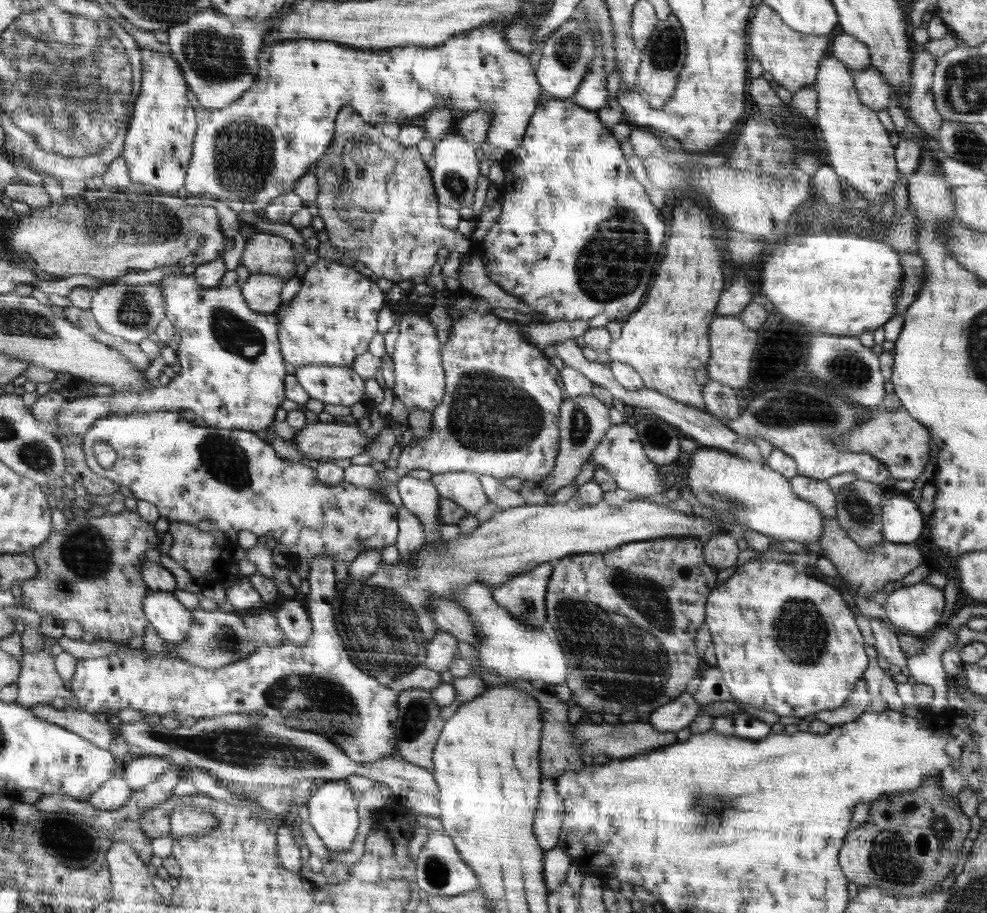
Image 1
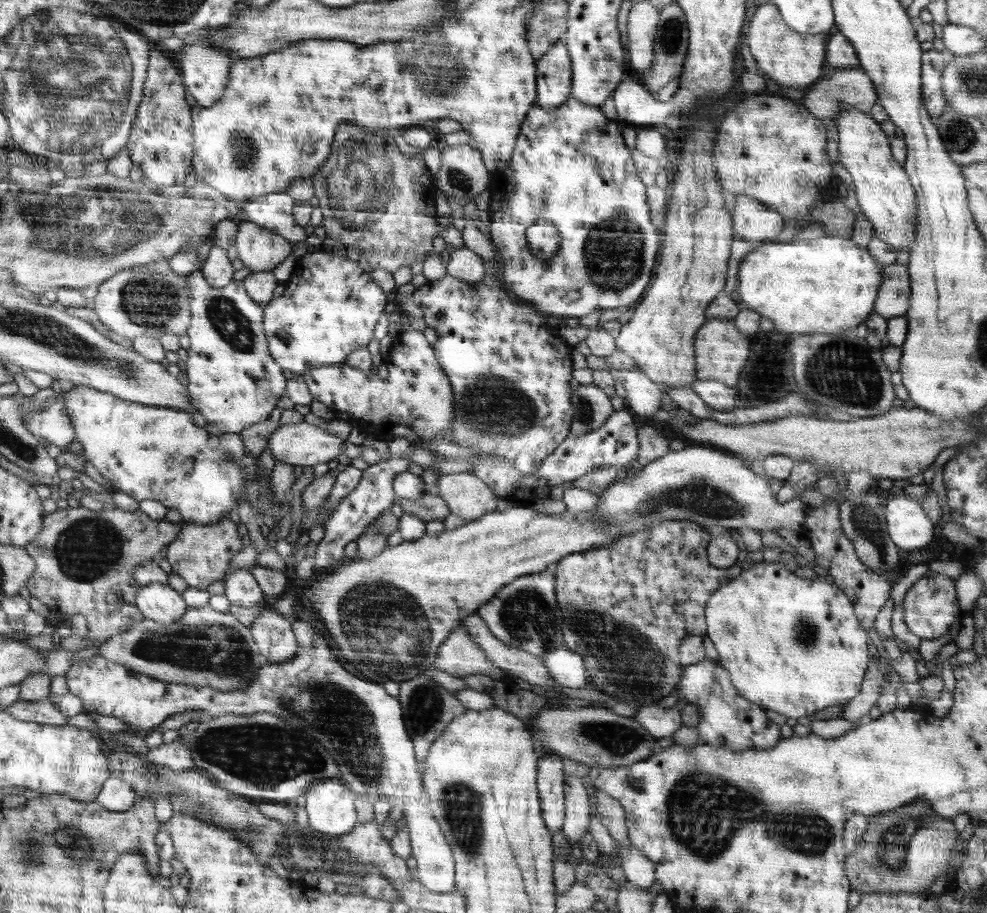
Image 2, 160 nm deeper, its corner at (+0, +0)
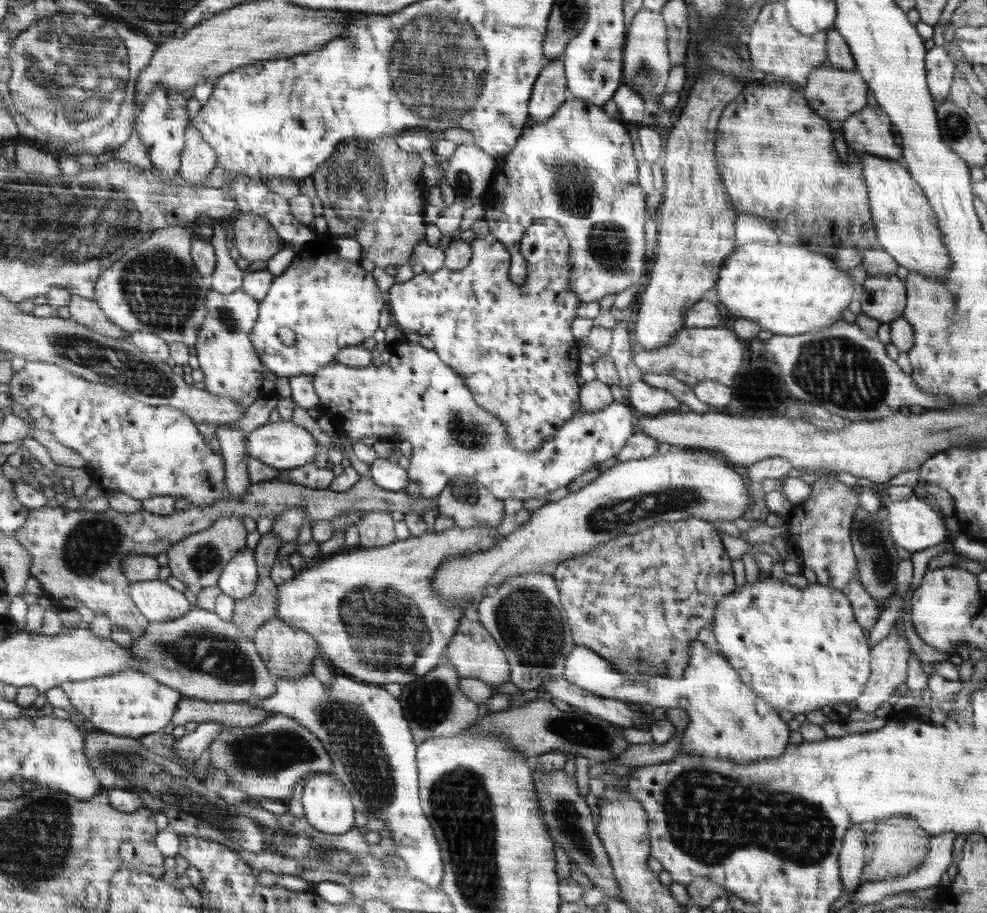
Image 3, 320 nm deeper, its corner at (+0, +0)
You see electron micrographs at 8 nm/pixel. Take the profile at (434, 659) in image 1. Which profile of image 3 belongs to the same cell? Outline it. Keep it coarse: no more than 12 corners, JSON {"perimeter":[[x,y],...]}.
{"perimeter":[[462,616],[446,661],[460,678],[511,682],[505,652]]}

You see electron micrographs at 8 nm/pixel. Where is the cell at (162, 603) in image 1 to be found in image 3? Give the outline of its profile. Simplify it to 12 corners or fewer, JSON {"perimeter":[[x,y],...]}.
{"perimeter":[[160,579],[132,583],[139,611],[154,622],[192,607]]}

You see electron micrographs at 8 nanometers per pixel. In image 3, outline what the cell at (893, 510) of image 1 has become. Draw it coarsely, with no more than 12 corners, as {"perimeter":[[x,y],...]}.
{"perimeter":[[922,497],[885,503],[906,551],[946,542],[949,529]]}

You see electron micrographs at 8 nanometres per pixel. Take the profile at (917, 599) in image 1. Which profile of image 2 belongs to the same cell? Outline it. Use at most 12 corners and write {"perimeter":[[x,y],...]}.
{"perimeter":[[928,570],[903,598],[921,639],[948,633],[965,614],[955,579]]}

